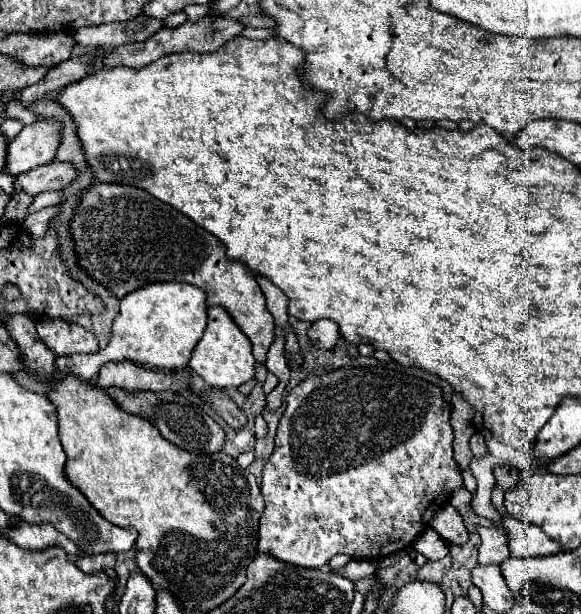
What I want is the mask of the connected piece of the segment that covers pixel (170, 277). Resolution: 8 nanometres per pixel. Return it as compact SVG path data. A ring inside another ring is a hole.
M95 183L81 191L81 205L77 215L71 223L75 251L79 263L103 285L107 285L119 299L127 293L135 291L137 287L157 283L157 281L181 281L197 285L207 293L207 305L221 305L229 311L241 331L253 343L253 355L257 363L265 363L265 355L269 345L275 339L275 319L265 307L265 295L255 279L255 273L249 271L247 265L231 261L225 255L225 245L209 231L193 223L187 215L173 209L171 205L155 199L151 193L129 187L129 185L115 185L115 183Z

